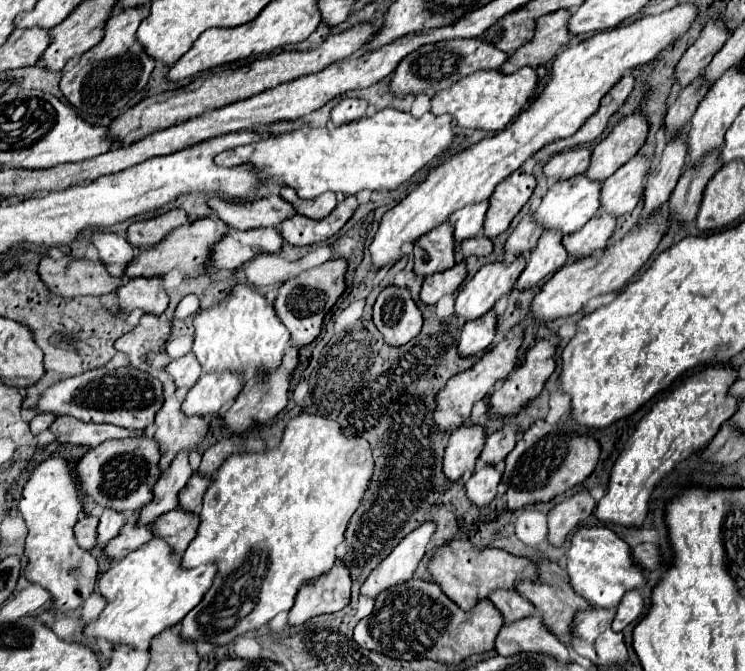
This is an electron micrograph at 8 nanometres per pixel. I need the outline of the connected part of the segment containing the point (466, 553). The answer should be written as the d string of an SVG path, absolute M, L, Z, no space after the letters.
M454 539L454 541L446 543L444 547L440 547L434 553L432 561L428 563L428 571L432 573L434 583L438 583L442 587L442 591L466 611L474 609L474 605L480 599L488 599L490 593L494 593L498 589L514 591L514 585L518 585L518 581L538 577L536 563L526 557L516 557L508 551L490 549L490 547L480 551L480 549L474 549L472 543L460 541L460 539Z

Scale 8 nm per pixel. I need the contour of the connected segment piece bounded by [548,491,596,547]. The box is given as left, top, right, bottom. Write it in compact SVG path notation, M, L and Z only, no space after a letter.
M580 491L570 499L564 499L548 513L548 541L554 547L562 547L566 535L580 523L590 517L596 501L588 491Z

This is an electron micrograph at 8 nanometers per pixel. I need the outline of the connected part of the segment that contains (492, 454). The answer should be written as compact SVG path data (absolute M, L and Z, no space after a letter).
M504 425L502 429L498 429L496 433L492 433L486 439L484 449L480 453L480 459L486 465L498 465L500 461L506 459L506 455L514 449L514 445L516 445L516 427Z

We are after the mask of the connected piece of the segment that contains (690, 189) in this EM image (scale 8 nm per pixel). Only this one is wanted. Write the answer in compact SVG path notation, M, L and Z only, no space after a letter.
M718 151L710 153L702 165L698 167L688 167L676 189L672 191L672 197L668 201L668 211L670 211L670 221L676 221L680 225L690 223L696 219L698 205L702 201L702 191L708 183L708 179L718 171Z

